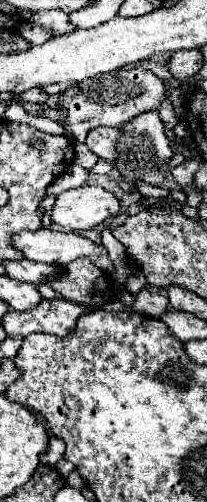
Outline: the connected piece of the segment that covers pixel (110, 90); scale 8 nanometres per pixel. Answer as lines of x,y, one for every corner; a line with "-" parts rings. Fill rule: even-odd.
133,68
133,70
117,70
105,76
95,76
89,80
79,82
79,86
69,86
61,94
53,94
43,106
51,108
45,112
47,118
61,122
67,118
67,136
73,144
85,142
85,136
95,126
121,126
131,118
139,116
141,112
157,110
165,100
165,86
163,82
149,70
-
65,106
67,112
59,114
55,108

